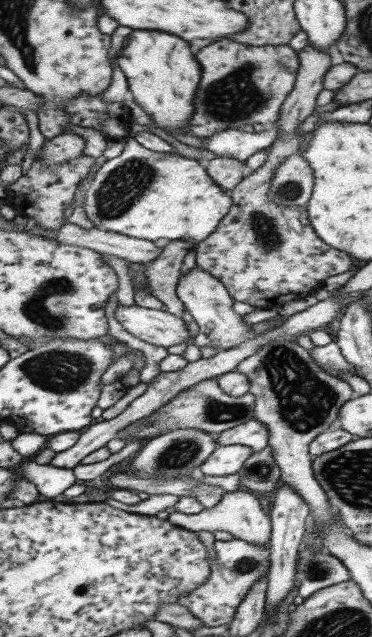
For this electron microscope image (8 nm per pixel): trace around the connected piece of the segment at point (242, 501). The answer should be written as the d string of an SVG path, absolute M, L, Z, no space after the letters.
M244 489L227 492L214 507L203 509L197 515L175 511L174 513L169 513L166 519L175 526L193 532L205 530L205 532L211 533L223 530L223 532L229 532L235 539L250 542L254 545L261 545L262 547L267 547L267 542L269 542L270 538L270 517L261 509L257 496L249 494Z

